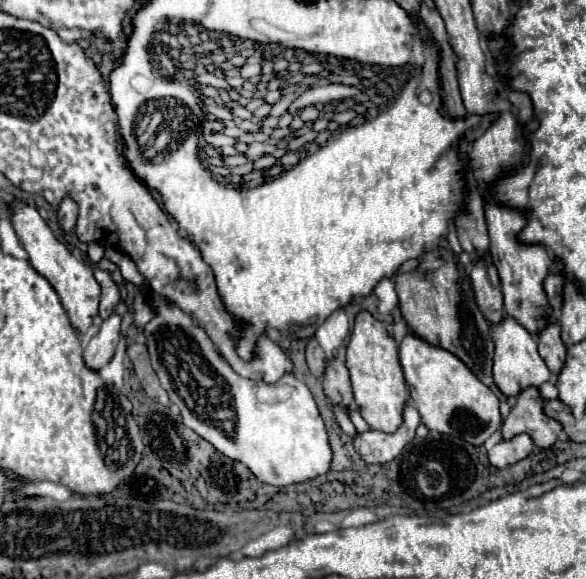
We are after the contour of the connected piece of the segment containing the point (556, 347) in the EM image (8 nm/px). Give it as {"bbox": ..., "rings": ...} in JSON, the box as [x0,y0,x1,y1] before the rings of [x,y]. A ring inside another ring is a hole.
{"bbox":[539,322,567,374],"rings":[[[557,322],[547,326],[541,334],[539,334],[539,354],[541,358],[545,360],[547,368],[553,372],[553,374],[561,374],[563,366],[565,366],[565,358],[567,358],[567,348],[559,336],[559,326]]]}

